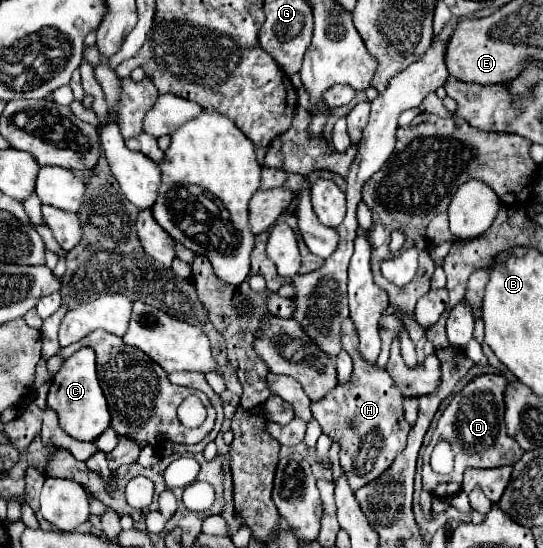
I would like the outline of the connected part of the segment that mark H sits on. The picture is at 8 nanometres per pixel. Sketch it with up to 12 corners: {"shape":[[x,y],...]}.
{"shape":[[361,360],[311,410],[359,490],[391,468],[411,426],[391,376]]}

